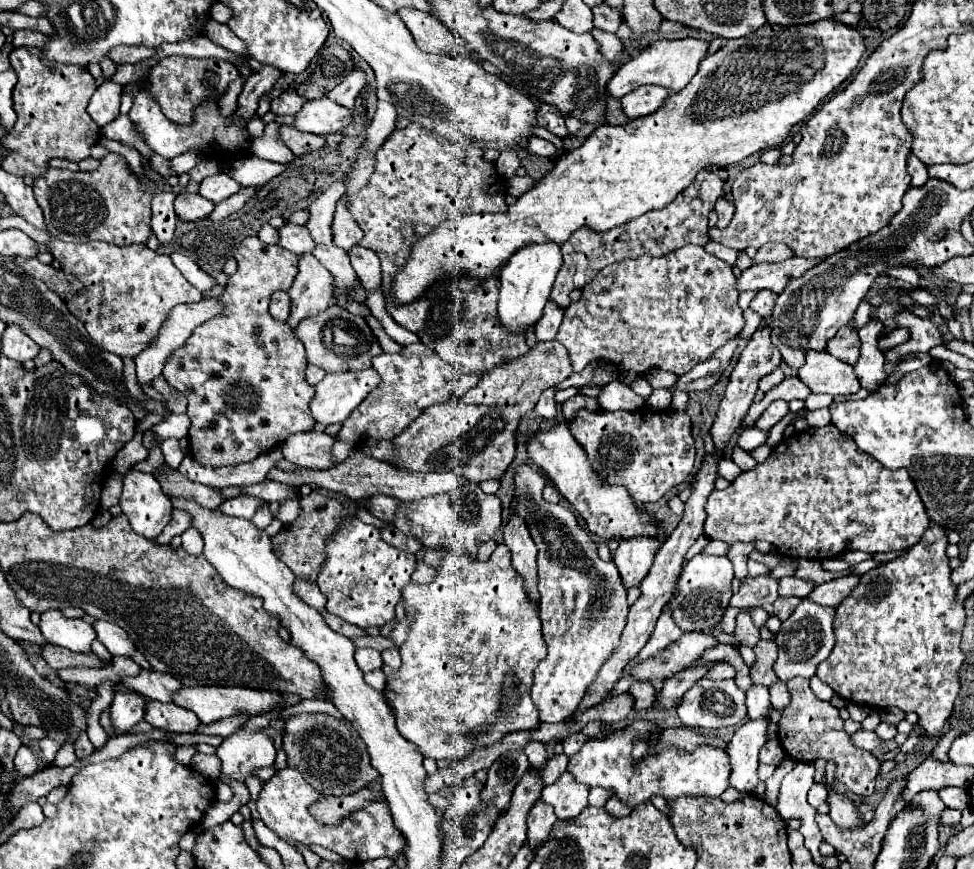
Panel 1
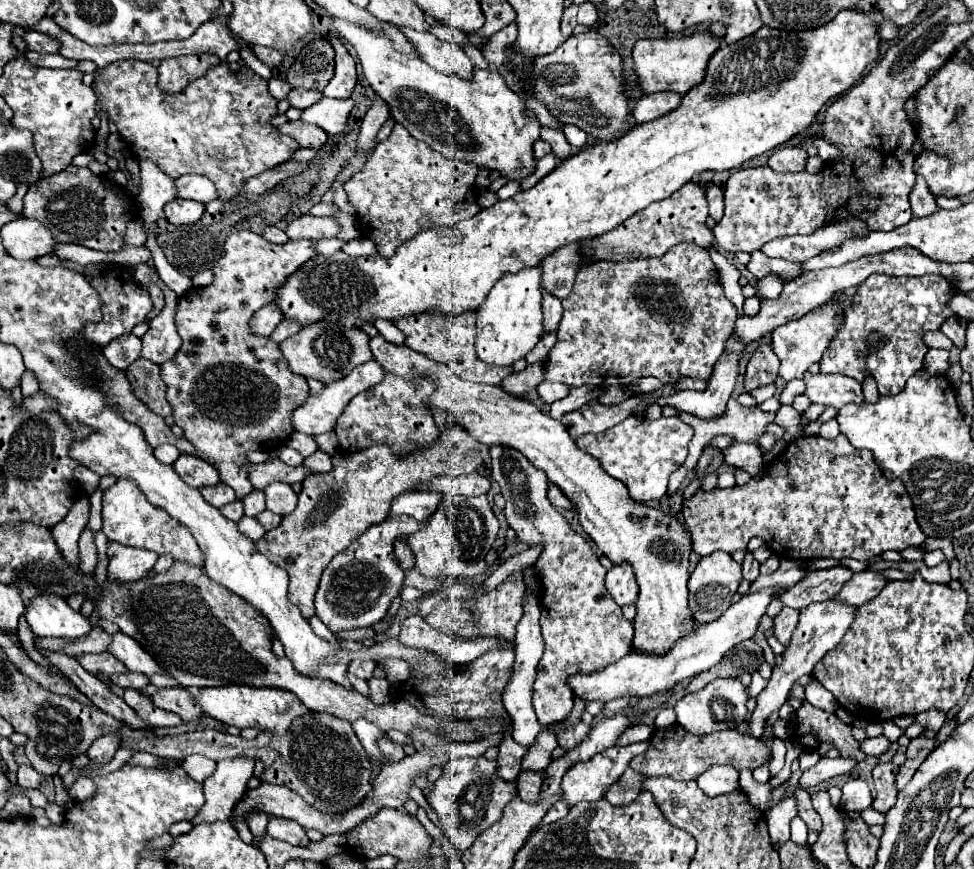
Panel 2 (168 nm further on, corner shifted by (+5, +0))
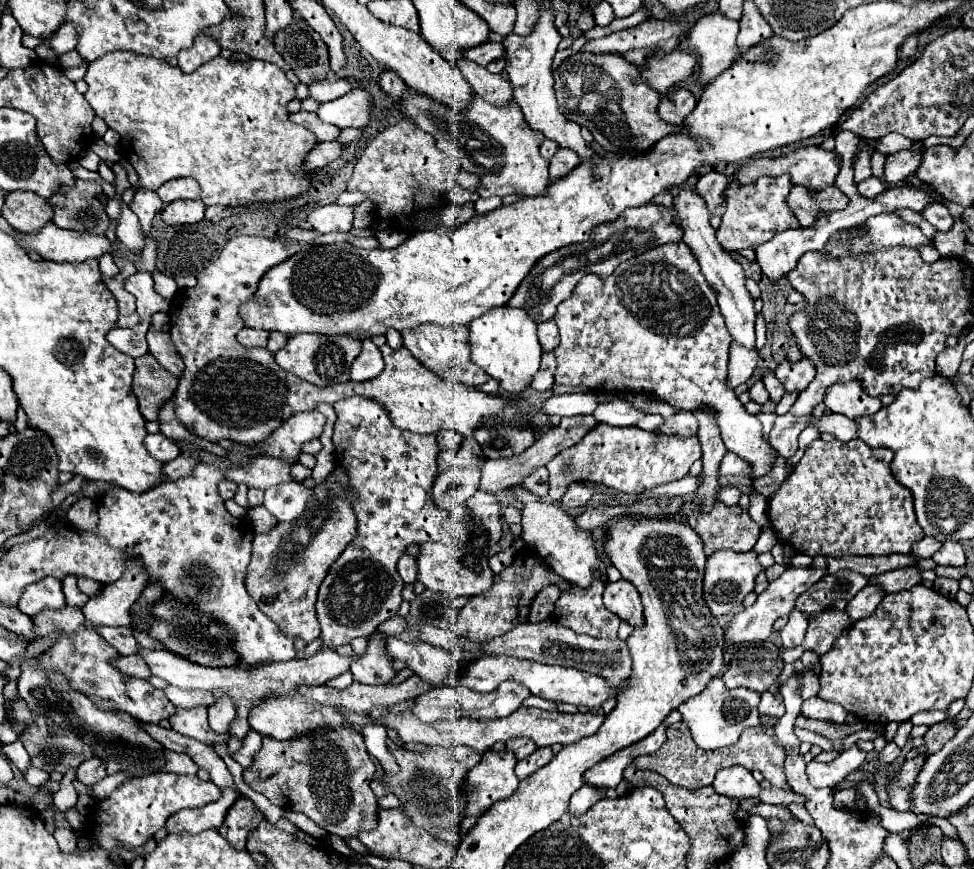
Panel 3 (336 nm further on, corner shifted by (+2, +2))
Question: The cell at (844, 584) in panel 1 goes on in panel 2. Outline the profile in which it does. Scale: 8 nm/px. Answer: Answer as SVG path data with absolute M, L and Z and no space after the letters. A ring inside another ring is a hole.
M870 570L860 572L860 574L854 574L852 580L848 580L848 586L844 586L844 590L834 600L852 602L856 606L862 606L870 598L876 598L886 584L888 584L888 578L882 574L876 574Z

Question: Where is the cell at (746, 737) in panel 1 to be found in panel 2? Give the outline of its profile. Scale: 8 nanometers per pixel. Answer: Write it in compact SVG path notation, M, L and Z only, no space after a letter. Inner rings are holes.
M826 600L826 602L816 602L816 604L810 604L808 608L800 610L800 622L792 634L792 640L790 640L790 646L786 648L784 652L784 662L780 666L774 668L772 672L772 678L768 682L768 686L760 692L758 696L758 706L756 710L752 712L752 718L750 718L750 734L752 736L762 736L762 724L764 720L774 712L774 710L780 710L780 706L786 702L788 698L788 692L792 688L792 684L804 676L804 674L812 674L812 668L824 658L826 652L834 650L844 632L850 628L850 624L854 622L854 616L856 616L856 606L850 606L850 604L844 604L844 602L834 602L834 600Z

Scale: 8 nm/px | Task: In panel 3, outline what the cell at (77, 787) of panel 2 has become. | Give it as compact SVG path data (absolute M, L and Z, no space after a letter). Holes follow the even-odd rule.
M63 776L59 792L55 792L55 796L53 796L55 806L57 806L61 812L65 812L65 810L69 810L69 808L73 808L73 806L77 804L77 798L79 798L79 792L71 786L69 778Z

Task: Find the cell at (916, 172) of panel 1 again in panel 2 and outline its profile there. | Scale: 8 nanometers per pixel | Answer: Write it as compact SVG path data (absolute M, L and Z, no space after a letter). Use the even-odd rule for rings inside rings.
M916 178L916 186L910 194L910 204L912 204L912 214L916 218L926 218L926 216L932 216L938 206L936 206L936 200L934 196L930 194L928 186L924 186L924 178Z

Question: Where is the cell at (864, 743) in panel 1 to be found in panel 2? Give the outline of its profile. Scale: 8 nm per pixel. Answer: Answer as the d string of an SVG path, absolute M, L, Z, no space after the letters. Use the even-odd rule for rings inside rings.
M878 736L878 738L866 738L860 748L868 754L868 756L882 756L884 752L888 752L890 748L890 740L886 736Z

